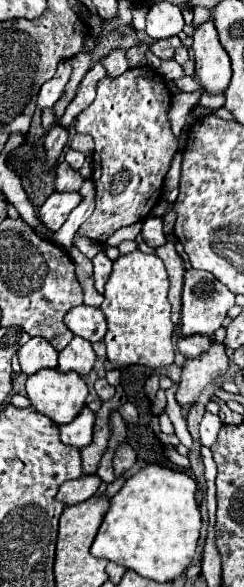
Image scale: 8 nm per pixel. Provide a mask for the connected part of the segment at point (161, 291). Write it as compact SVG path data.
M136 249L114 261L104 301L100 305L108 323L104 337L106 357L114 369L122 369L126 365L146 365L156 369L174 363L174 323L170 321L170 303L166 293L168 273L156 255L146 255Z

